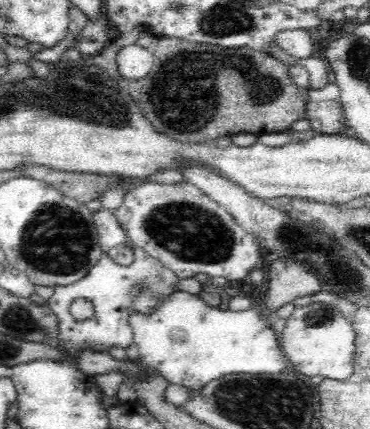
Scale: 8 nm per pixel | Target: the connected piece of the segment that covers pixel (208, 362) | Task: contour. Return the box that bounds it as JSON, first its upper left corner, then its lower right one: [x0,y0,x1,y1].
[129,289,288,395]

